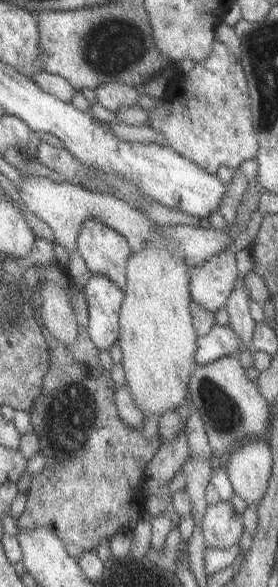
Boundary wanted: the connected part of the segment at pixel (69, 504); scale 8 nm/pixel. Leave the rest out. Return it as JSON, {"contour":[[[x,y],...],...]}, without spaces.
{"contour":[[[71,277],[68,278],[67,294],[73,307],[78,336],[73,345],[64,345],[46,337],[46,341],[50,341],[47,346],[49,368],[42,376],[38,395],[28,411],[30,430],[39,439],[38,453],[44,456],[44,466],[41,473],[29,477],[24,510],[16,521],[20,532],[48,529],[64,545],[66,554],[78,560],[84,552],[98,548],[106,538],[131,531],[136,526],[140,518],[134,493],[141,490],[143,469],[161,442],[159,438],[148,441],[141,429],[128,427],[120,421],[113,402],[113,382],[109,372],[99,366],[99,351],[91,346],[87,336],[87,303],[83,289]]]}

